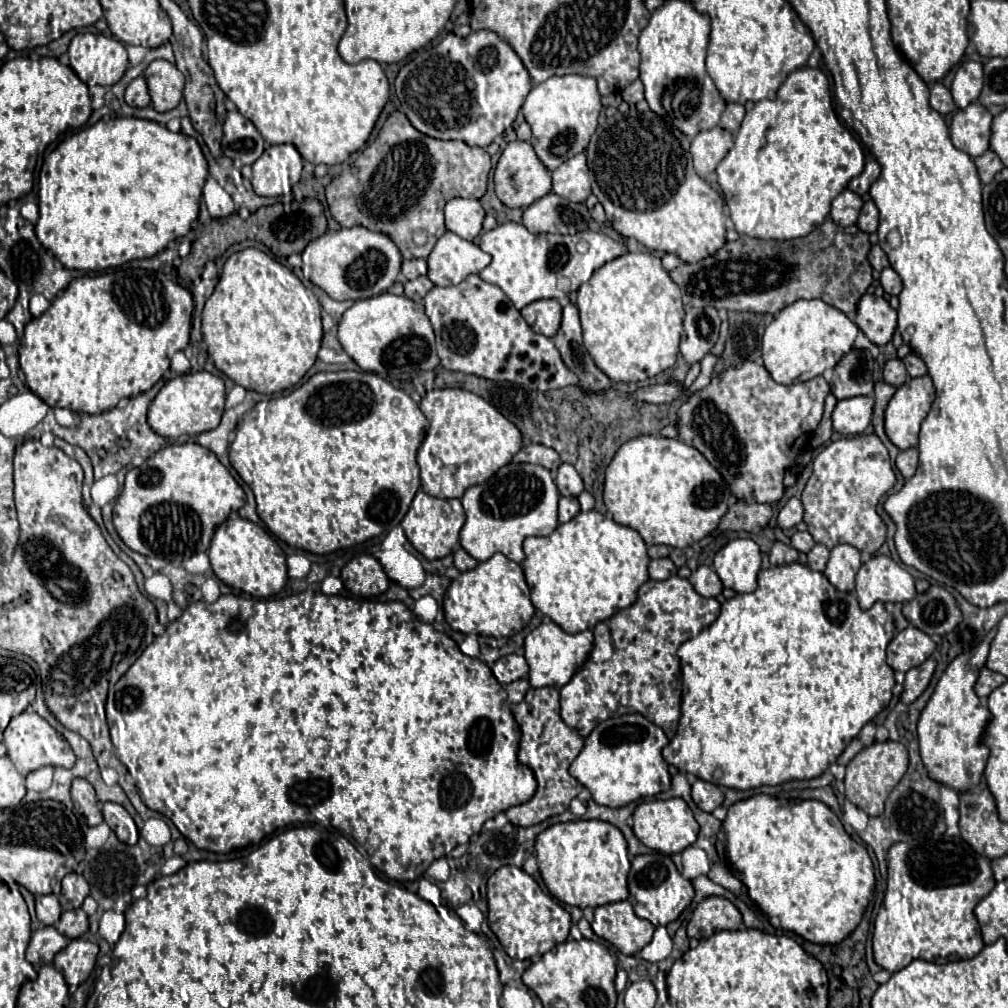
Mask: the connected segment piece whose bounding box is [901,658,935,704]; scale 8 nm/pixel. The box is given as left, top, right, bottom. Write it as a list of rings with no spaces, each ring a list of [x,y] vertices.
[[[933,658],[925,660],[925,662],[923,662],[921,666],[917,666],[917,668],[911,668],[911,670],[905,674],[905,684],[903,684],[901,702],[913,704],[913,702],[923,694],[923,690],[927,688],[927,684],[931,682],[933,672],[935,672],[935,660],[933,660]]]

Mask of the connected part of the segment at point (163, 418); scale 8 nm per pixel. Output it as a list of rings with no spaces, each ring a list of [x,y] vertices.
[[[195,372],[195,374],[181,374],[169,380],[155,400],[151,402],[147,422],[159,436],[163,438],[179,438],[179,436],[193,436],[199,432],[215,430],[221,422],[225,410],[225,386],[223,380],[209,372]]]

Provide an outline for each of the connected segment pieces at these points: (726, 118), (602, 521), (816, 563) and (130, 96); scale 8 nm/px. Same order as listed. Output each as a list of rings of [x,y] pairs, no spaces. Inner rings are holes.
[[[737,103],[727,104],[725,112],[721,114],[721,128],[729,130],[729,132],[735,132],[745,116],[746,110],[743,108],[743,105]]]
[[[597,510],[579,512],[567,524],[559,524],[555,532],[549,536],[527,538],[523,542],[523,550],[525,550],[523,572],[531,590],[533,606],[571,634],[591,630],[597,622],[609,620],[619,610],[635,604],[641,584],[649,580],[647,566],[651,558],[647,556],[647,546],[643,538],[635,530],[617,524],[615,520],[607,518]]]
[[[815,544],[813,550],[807,554],[807,558],[809,558],[809,568],[823,572],[829,560],[829,548],[823,544]]]
[[[143,76],[135,78],[135,80],[127,86],[127,90],[125,90],[125,102],[127,102],[129,106],[135,106],[135,108],[145,108],[145,106],[149,106],[151,98],[149,98],[147,84],[145,84]]]

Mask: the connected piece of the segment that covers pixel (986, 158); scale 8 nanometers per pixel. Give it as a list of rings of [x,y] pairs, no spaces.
[[[987,150],[985,154],[977,156],[975,158],[975,164],[977,164],[977,170],[979,170],[979,180],[981,184],[989,184],[993,180],[993,176],[1003,170],[1003,162],[999,160],[999,156],[993,152],[993,150]]]

